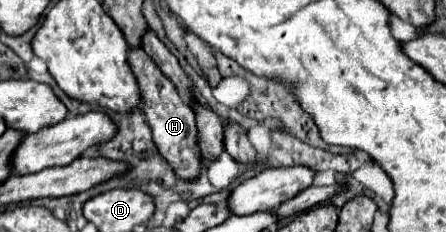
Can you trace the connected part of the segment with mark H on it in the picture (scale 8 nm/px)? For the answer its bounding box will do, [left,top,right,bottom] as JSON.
[127,48,201,178]

